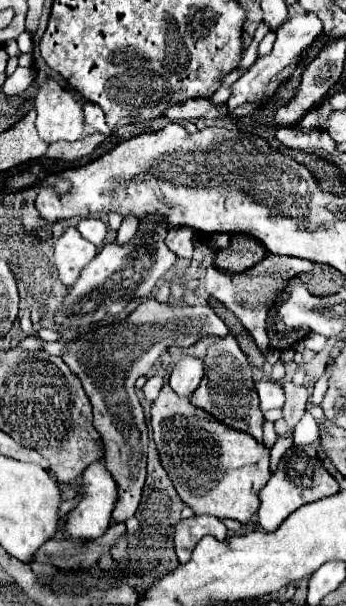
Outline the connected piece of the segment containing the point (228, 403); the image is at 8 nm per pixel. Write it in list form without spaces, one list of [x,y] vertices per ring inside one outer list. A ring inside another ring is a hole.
[[[231,335],[215,339],[215,343],[209,347],[205,357],[205,375],[199,389],[191,395],[191,403],[207,411],[227,427],[245,431],[253,435],[257,441],[263,441],[265,417],[259,409],[259,397],[255,391],[255,383],[251,379],[251,367],[247,357],[243,355],[243,351],[239,349],[237,341]]]

